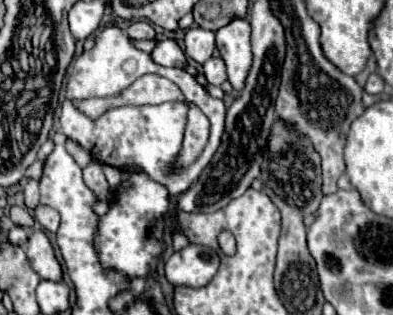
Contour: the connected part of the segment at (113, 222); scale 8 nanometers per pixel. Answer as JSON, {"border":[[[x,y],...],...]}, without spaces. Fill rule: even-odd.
{"border":[[[131,169],[127,173],[131,177],[131,189],[125,191],[125,193],[119,191],[119,199],[111,205],[109,213],[103,215],[103,219],[99,223],[95,245],[97,245],[99,259],[101,259],[101,263],[103,263],[105,269],[117,269],[123,275],[127,275],[129,279],[135,277],[135,275],[149,277],[151,269],[155,269],[155,265],[157,265],[157,257],[163,251],[159,237],[163,237],[163,227],[165,227],[163,225],[163,215],[169,211],[169,195],[167,195],[167,189],[163,185],[151,181],[147,175],[143,175],[143,171]]]}

